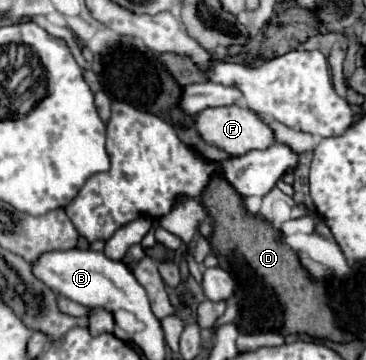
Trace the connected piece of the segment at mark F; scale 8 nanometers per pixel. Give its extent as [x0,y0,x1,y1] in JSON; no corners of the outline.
[194,106,274,156]

